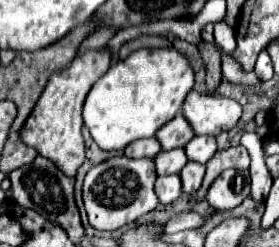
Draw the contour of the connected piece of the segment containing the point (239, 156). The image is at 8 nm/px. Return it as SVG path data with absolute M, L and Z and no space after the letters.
M231 146L225 150L217 150L217 154L207 162L207 174L203 180L203 188L195 194L197 200L201 200L207 192L207 188L211 186L211 182L227 168L239 168L239 170L247 170L249 168L249 152L243 146Z

